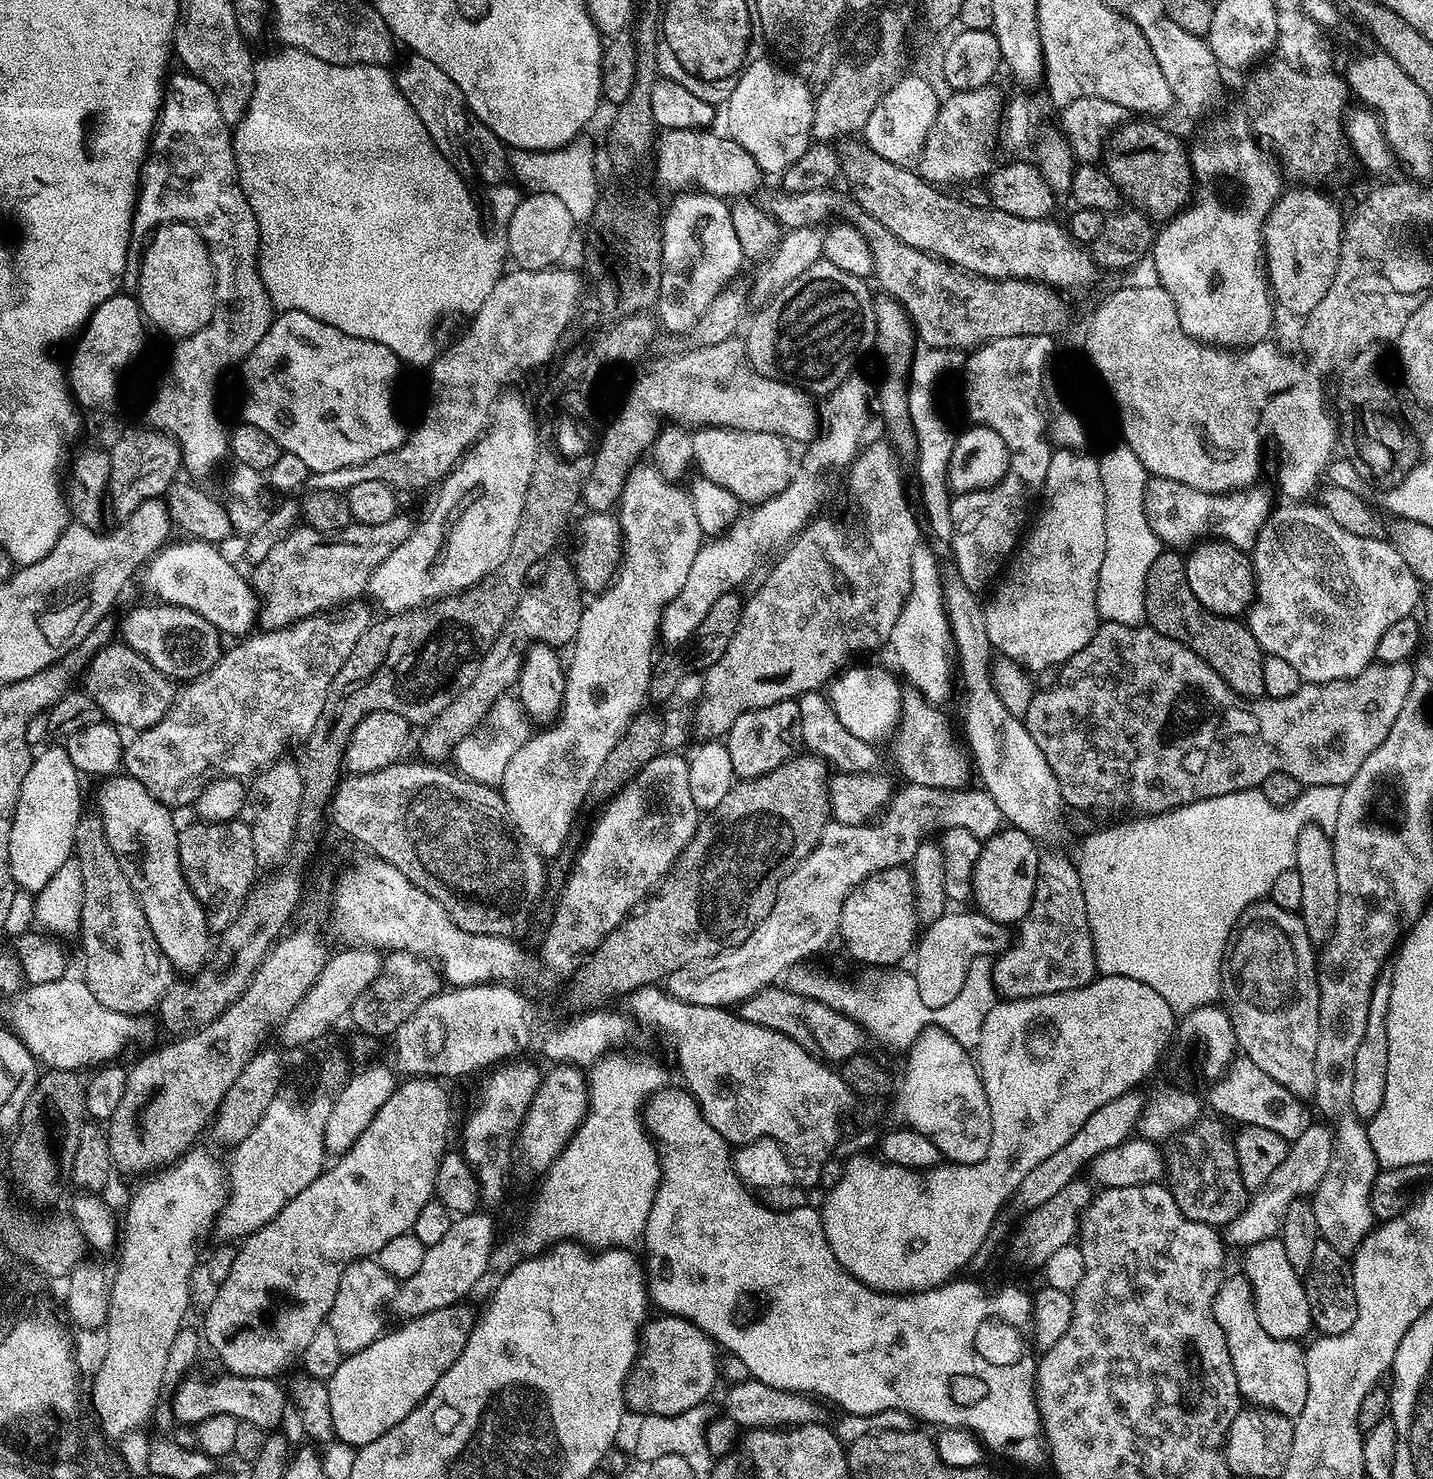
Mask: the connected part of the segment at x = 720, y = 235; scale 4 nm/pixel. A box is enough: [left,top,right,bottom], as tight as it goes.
[658,190,746,336]

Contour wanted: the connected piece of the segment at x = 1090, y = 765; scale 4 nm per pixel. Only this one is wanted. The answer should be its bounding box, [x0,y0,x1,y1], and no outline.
[1022,622,1413,816]

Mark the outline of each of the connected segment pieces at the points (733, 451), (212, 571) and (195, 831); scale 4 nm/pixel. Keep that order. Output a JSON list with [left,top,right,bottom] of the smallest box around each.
[[692,428,793,506],[142,538,258,638],[178,819,258,930]]

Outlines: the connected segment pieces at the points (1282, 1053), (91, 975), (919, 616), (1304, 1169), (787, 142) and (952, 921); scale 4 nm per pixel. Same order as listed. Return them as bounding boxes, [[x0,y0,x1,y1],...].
[[1222,898,1320,1098],[74,815,174,1016],[890,542,954,706],[1226,1123,1336,1250],[726,58,815,175],[912,911,1010,1012]]

